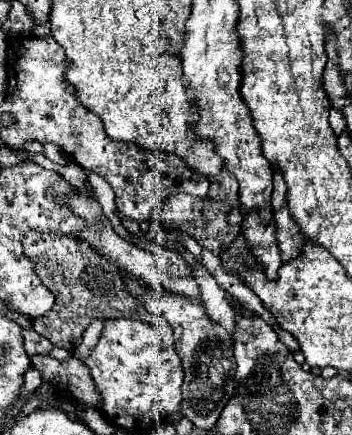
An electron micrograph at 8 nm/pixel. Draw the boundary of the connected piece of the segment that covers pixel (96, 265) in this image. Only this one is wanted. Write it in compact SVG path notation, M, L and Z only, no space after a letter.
M29 232L29 236L23 240L23 250L33 260L43 284L55 294L53 310L33 320L35 332L45 336L53 346L73 352L73 348L81 344L83 332L93 318L133 318L145 322L157 320L155 314L145 312L139 300L125 290L121 270L97 256L97 252L85 242L69 236Z

